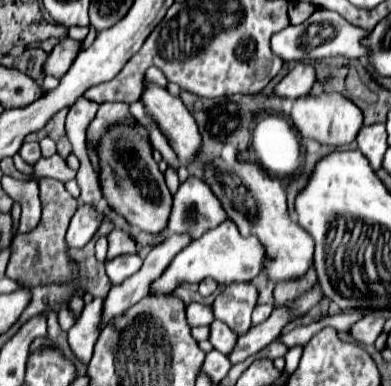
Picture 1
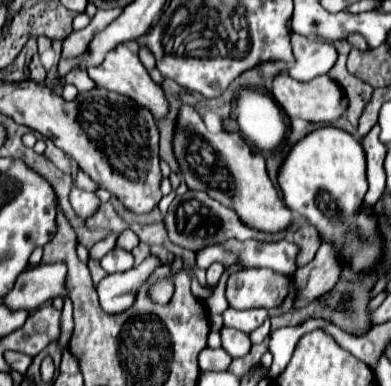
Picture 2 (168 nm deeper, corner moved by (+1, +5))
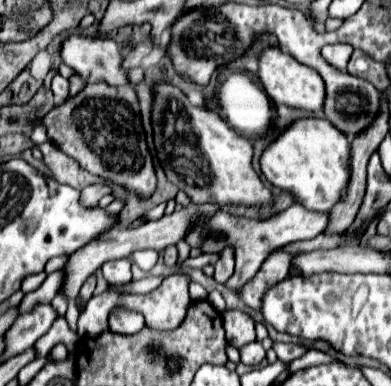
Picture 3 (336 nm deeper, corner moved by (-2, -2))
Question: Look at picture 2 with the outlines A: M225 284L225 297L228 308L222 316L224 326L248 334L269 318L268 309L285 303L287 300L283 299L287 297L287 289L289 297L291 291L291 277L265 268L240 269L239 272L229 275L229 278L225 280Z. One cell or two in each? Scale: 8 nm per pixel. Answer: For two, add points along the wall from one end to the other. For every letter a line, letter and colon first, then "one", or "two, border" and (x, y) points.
A: two, border (228, 308), (232, 307), (243, 310), (263, 307), (267, 309)

